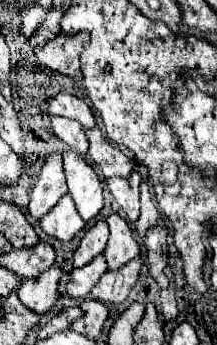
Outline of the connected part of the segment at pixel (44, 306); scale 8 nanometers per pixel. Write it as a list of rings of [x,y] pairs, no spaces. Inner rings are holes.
[[[54,264],[46,272],[42,272],[38,278],[24,278],[22,286],[18,288],[20,302],[26,308],[34,310],[36,314],[48,312],[58,298],[56,288],[58,288],[60,276],[62,276],[62,270]]]

